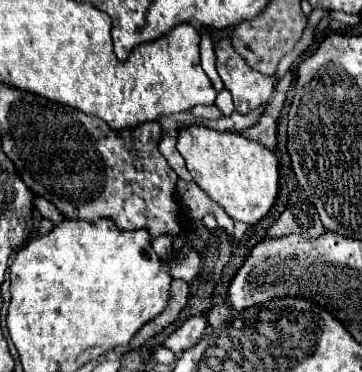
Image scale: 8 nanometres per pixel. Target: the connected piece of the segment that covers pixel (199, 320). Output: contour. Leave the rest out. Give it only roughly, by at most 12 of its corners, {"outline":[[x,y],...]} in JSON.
{"outline":[[189,317],[163,341],[173,353],[187,351],[207,331],[203,317]]}

